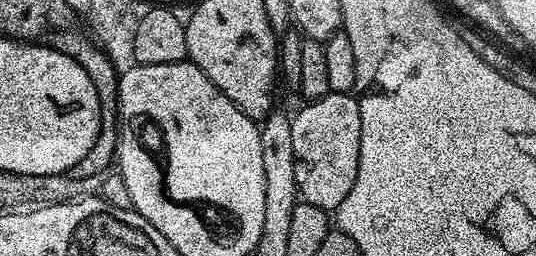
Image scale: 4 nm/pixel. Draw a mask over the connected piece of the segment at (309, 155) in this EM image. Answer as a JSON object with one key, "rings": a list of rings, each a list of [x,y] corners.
{"rings":[[[329,91],[324,97],[302,104],[297,113],[291,114],[292,138],[294,139],[294,179],[296,192],[306,203],[334,211],[350,195],[354,179],[358,179],[358,155],[362,143],[362,115],[359,100],[352,93]]]}

